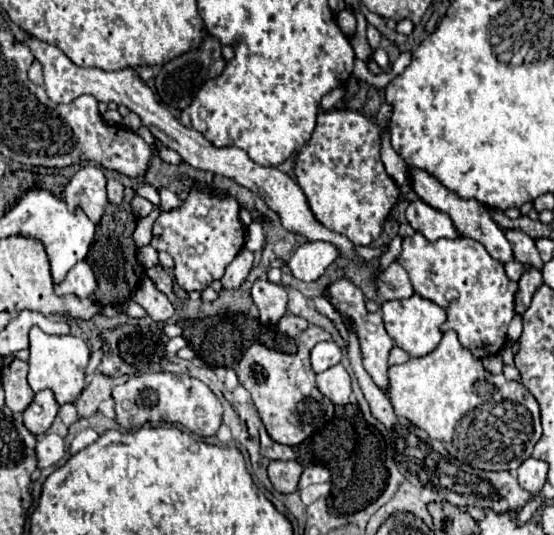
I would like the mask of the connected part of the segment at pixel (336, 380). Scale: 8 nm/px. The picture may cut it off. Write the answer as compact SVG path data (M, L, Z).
M335 364L317 376L317 388L335 406L345 406L351 396L351 378L341 364Z

